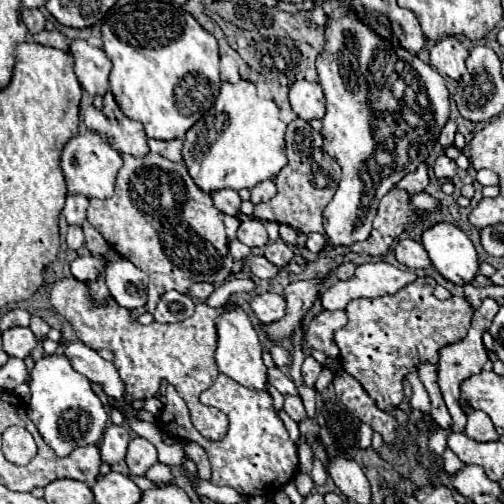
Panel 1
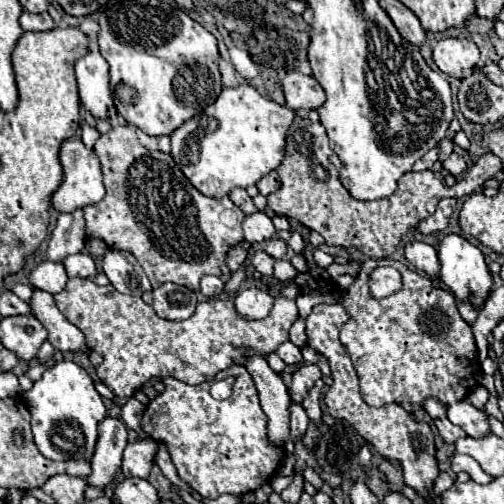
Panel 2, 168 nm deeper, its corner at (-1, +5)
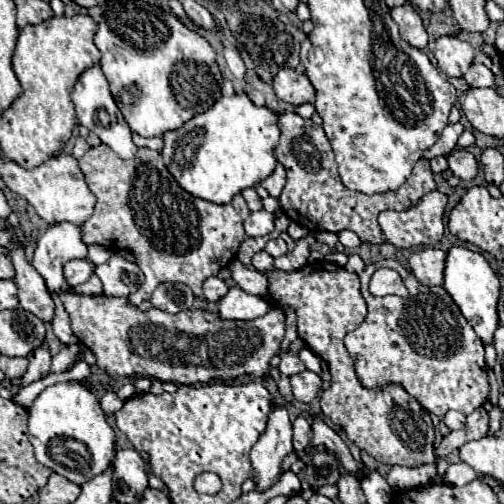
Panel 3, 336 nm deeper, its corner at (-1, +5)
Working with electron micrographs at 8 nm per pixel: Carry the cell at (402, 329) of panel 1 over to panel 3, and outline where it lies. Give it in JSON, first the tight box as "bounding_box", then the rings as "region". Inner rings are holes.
{"bounding_box":[346,260,490,416],"region":[[[382,260],[368,264],[360,274],[362,296],[368,304],[366,320],[346,336],[346,348],[356,362],[356,374],[366,388],[382,386],[386,382],[398,382],[410,396],[416,396],[422,406],[436,416],[444,416],[448,410],[460,410],[472,414],[484,406],[490,396],[488,368],[484,362],[484,344],[474,334],[468,320],[462,316],[450,294],[442,286],[422,286],[412,272],[400,266],[398,260]],[[378,268],[392,268],[404,276],[404,286],[410,298],[384,296],[376,298],[368,292],[368,282]],[[408,324],[414,326],[414,334],[408,334]],[[418,328],[418,332],[416,332]],[[422,328],[422,330],[420,330]]]}

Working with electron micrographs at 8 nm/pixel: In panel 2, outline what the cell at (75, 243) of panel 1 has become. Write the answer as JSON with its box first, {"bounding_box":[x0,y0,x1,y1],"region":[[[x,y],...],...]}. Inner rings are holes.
{"bounding_box":[30,262,68,294],"region":[[[42,262],[32,270],[30,282],[48,294],[58,294],[64,290],[68,274],[62,262]]]}

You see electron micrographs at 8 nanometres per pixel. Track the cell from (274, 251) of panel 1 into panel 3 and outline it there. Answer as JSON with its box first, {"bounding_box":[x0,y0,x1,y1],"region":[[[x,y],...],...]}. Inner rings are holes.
{"bounding_box":[264,238,288,258],"region":[[[272,238],[272,240],[268,240],[268,244],[266,244],[266,248],[264,248],[272,258],[278,258],[278,256],[282,256],[282,254],[286,254],[288,250],[286,250],[286,242],[282,240],[282,238]]]}

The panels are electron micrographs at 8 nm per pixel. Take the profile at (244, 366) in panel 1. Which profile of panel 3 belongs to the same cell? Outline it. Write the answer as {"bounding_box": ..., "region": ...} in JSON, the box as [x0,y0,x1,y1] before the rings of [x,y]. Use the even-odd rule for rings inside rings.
{"bounding_box":[250,408,292,492],"region":[[[272,408],[268,428],[250,450],[250,462],[254,468],[252,480],[258,492],[272,488],[280,480],[282,460],[292,452],[292,424],[284,408]]]}

